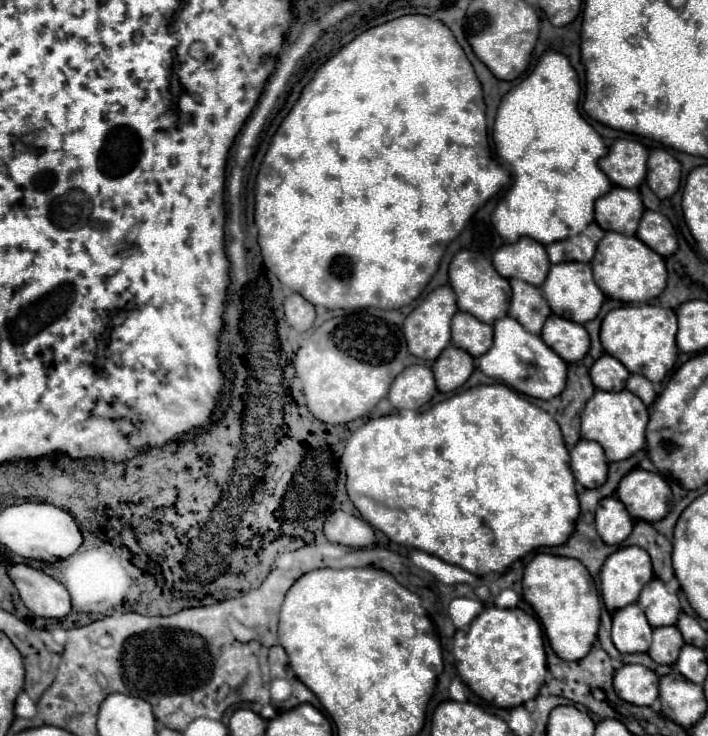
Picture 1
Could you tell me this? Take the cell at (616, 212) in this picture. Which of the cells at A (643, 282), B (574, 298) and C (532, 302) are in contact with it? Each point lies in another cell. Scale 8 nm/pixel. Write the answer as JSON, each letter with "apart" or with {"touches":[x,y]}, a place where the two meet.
{"A":{"touches":[620,233]},"B":"apart","C":"apart"}

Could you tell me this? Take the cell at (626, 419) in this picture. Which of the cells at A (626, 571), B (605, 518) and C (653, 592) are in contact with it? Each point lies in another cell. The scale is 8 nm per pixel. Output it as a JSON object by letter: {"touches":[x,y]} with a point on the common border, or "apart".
{"A":"apart","B":"apart","C":"apart"}

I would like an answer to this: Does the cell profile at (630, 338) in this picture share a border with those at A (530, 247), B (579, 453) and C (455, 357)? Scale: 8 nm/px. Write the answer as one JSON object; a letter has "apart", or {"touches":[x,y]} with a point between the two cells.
{"A":"apart","B":"apart","C":"apart"}

